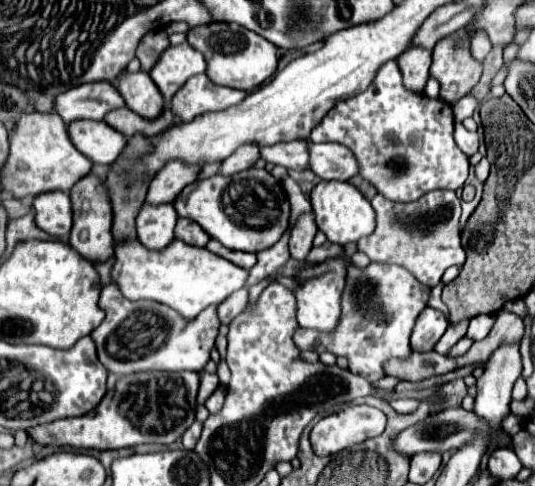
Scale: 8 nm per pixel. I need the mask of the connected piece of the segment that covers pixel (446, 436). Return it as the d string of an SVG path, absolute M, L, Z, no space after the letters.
M463 407L457 409L443 409L439 413L429 415L427 419L411 425L409 429L403 429L395 439L393 439L393 451L413 457L417 453L445 453L451 449L459 449L473 437L473 429L477 429L477 419L473 417L473 411L465 411Z

